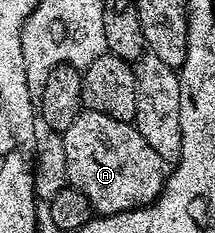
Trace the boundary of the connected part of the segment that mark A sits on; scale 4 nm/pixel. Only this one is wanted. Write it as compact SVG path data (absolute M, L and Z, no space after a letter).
M82 110L62 134L66 146L66 174L71 187L90 198L93 213L113 216L154 204L164 190L166 161L142 138L135 123L118 122Z

